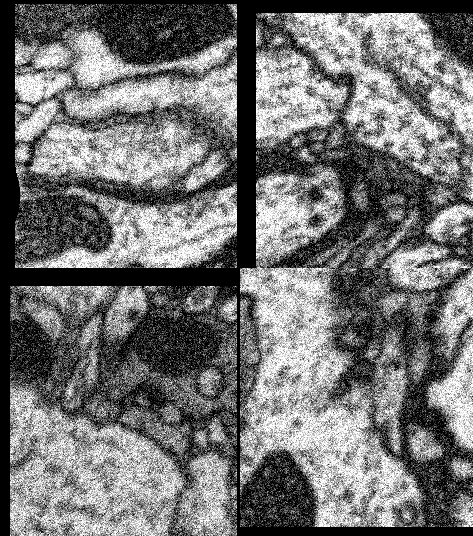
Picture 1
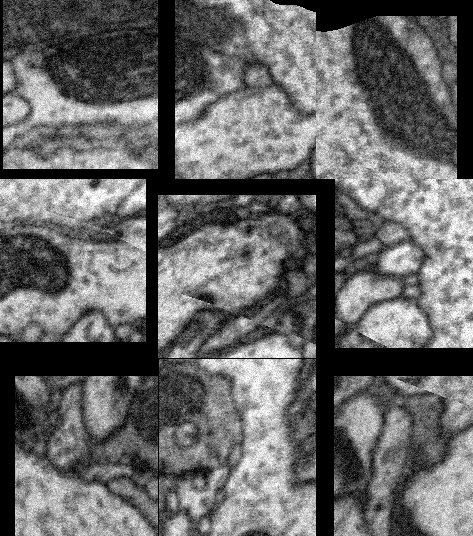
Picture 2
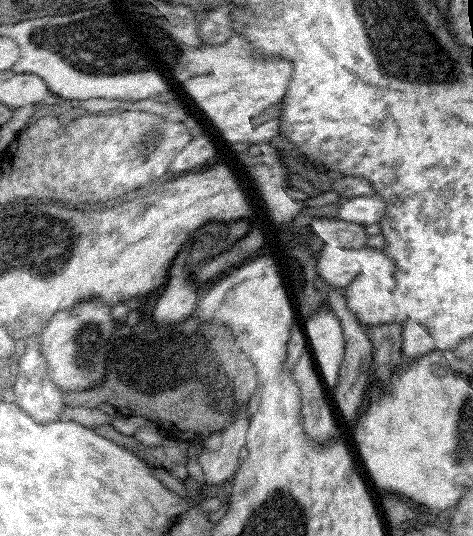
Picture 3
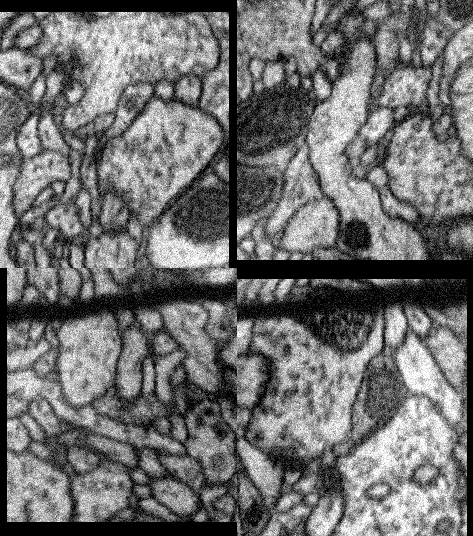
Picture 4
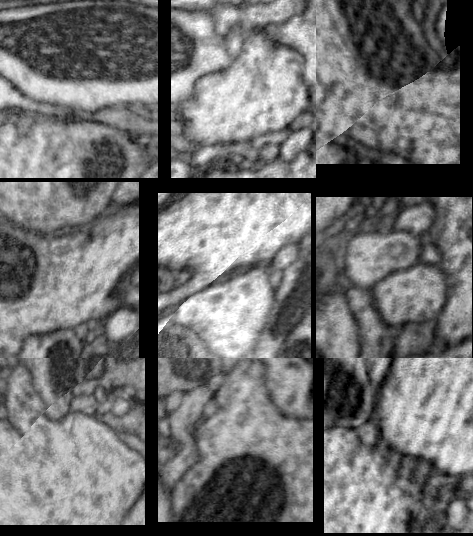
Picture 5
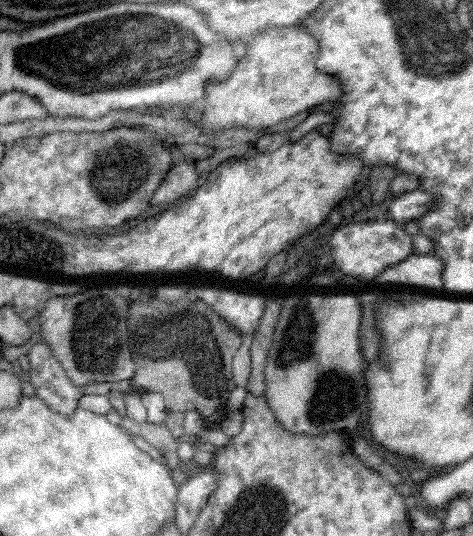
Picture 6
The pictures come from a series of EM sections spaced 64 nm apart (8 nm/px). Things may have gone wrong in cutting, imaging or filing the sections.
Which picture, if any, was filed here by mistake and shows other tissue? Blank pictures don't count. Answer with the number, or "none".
4

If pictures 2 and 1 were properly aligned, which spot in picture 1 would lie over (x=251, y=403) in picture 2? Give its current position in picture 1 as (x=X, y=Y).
(x=266, y=327)

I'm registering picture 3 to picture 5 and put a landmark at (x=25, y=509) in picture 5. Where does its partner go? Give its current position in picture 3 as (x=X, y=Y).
(x=10, y=512)

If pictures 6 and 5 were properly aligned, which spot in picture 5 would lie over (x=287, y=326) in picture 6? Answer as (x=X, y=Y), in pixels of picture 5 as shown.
(x=287, y=350)

